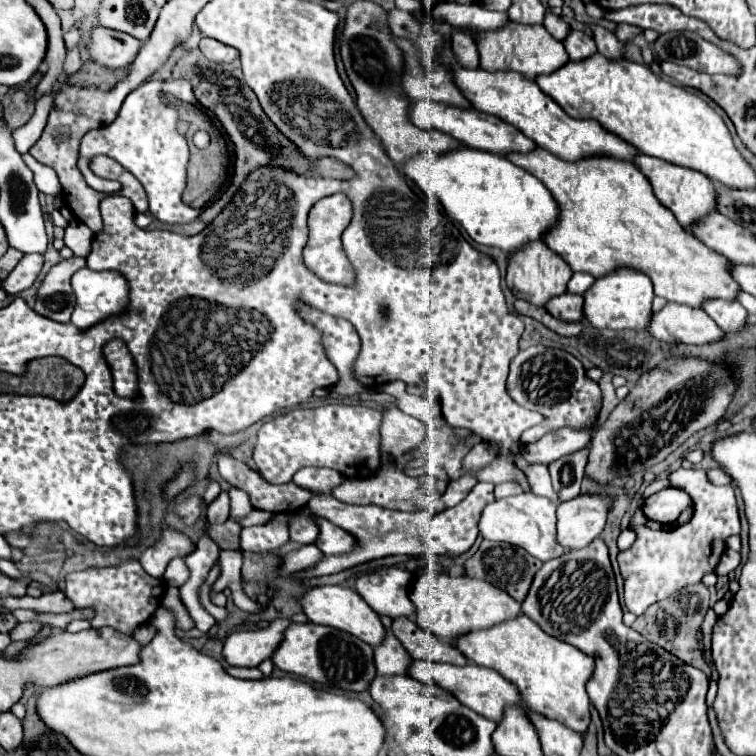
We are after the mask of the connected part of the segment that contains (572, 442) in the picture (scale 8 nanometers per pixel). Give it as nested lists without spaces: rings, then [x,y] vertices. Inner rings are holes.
[[[593,427],[589,429],[559,429],[555,433],[543,435],[537,443],[525,447],[525,459],[529,463],[551,463],[563,455],[585,449],[591,443]]]

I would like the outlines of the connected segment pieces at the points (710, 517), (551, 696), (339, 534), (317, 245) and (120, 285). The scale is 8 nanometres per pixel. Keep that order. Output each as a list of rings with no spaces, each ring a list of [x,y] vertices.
[[[677,469],[671,473],[671,483],[693,499],[693,519],[673,531],[653,531],[645,527],[647,519],[637,511],[631,519],[631,527],[637,531],[637,541],[633,547],[617,555],[625,579],[625,605],[635,615],[643,615],[649,605],[673,595],[683,585],[699,583],[705,573],[713,573],[725,551],[725,539],[741,531],[737,499],[731,485],[713,485],[707,479],[705,469]]]
[[[525,613],[511,621],[497,623],[491,629],[465,633],[463,637],[457,637],[453,645],[461,649],[461,653],[471,663],[491,667],[507,681],[511,681],[527,709],[551,717],[573,731],[583,733],[587,729],[591,715],[585,681],[589,679],[589,673],[593,673],[593,659],[573,645],[547,635]]]
[[[311,515],[317,523],[319,523],[319,537],[315,541],[315,545],[325,553],[325,555],[341,555],[341,553],[349,553],[355,547],[355,537],[351,537],[349,533],[345,533],[343,529],[337,529],[333,523]]]
[[[345,193],[325,197],[319,203],[315,203],[309,211],[309,241],[305,245],[303,259],[313,273],[317,273],[321,279],[329,283],[353,283],[353,267],[349,265],[349,259],[341,245],[341,233],[351,223],[351,217],[353,205]]]
[[[84,267],[73,275],[71,287],[77,297],[71,323],[79,329],[87,329],[127,307],[127,281],[119,273]]]

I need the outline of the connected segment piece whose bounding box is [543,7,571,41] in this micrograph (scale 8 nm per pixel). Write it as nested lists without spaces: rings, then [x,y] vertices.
[[[547,7],[545,19],[543,19],[543,27],[545,27],[555,39],[559,39],[559,41],[563,41],[565,35],[569,33],[569,29],[571,29],[571,27],[569,27],[561,17],[557,17],[549,7]]]

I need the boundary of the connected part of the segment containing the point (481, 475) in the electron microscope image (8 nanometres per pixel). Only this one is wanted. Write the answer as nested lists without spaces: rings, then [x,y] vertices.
[[[497,455],[489,465],[481,467],[479,471],[473,473],[477,481],[489,481],[489,483],[507,483],[507,481],[519,481],[523,491],[531,491],[525,473],[513,463],[511,457],[501,457]]]

